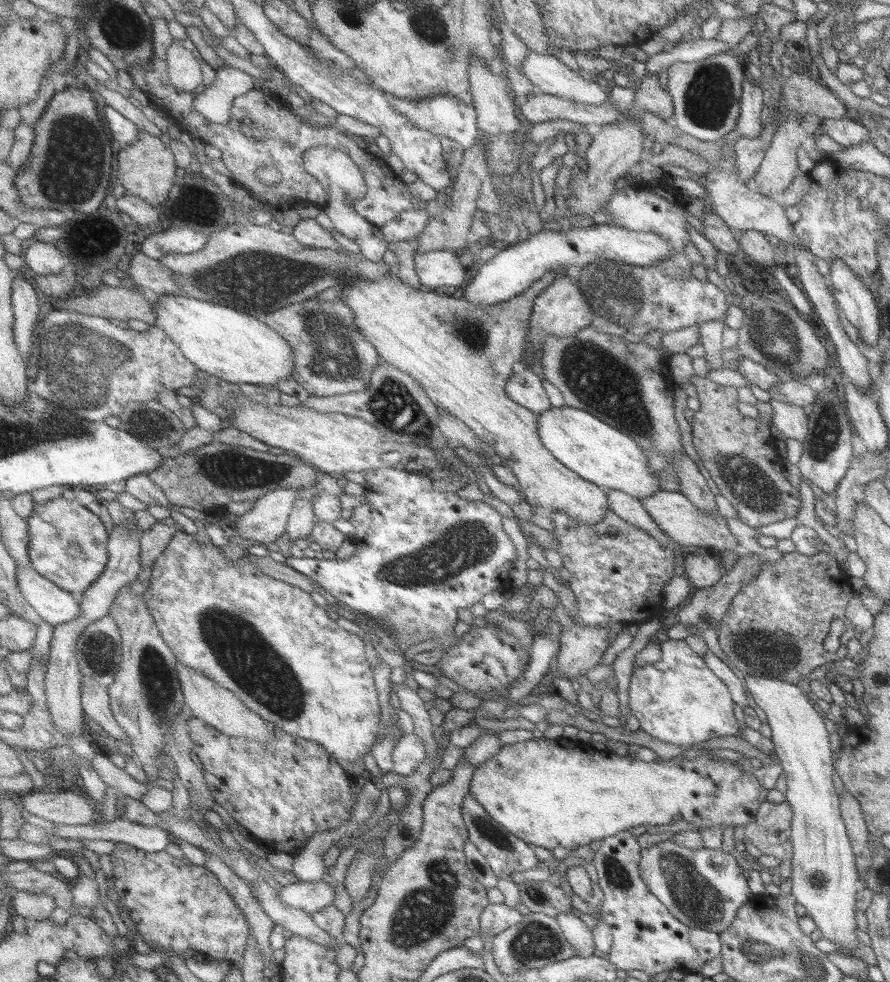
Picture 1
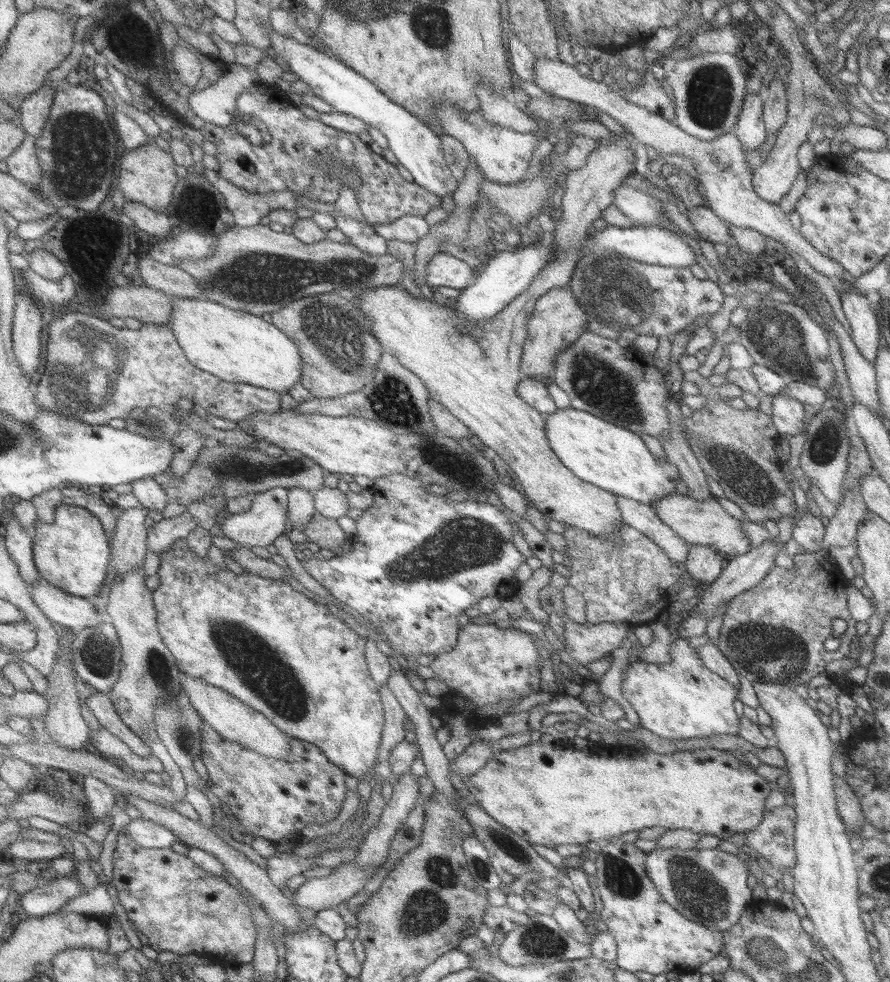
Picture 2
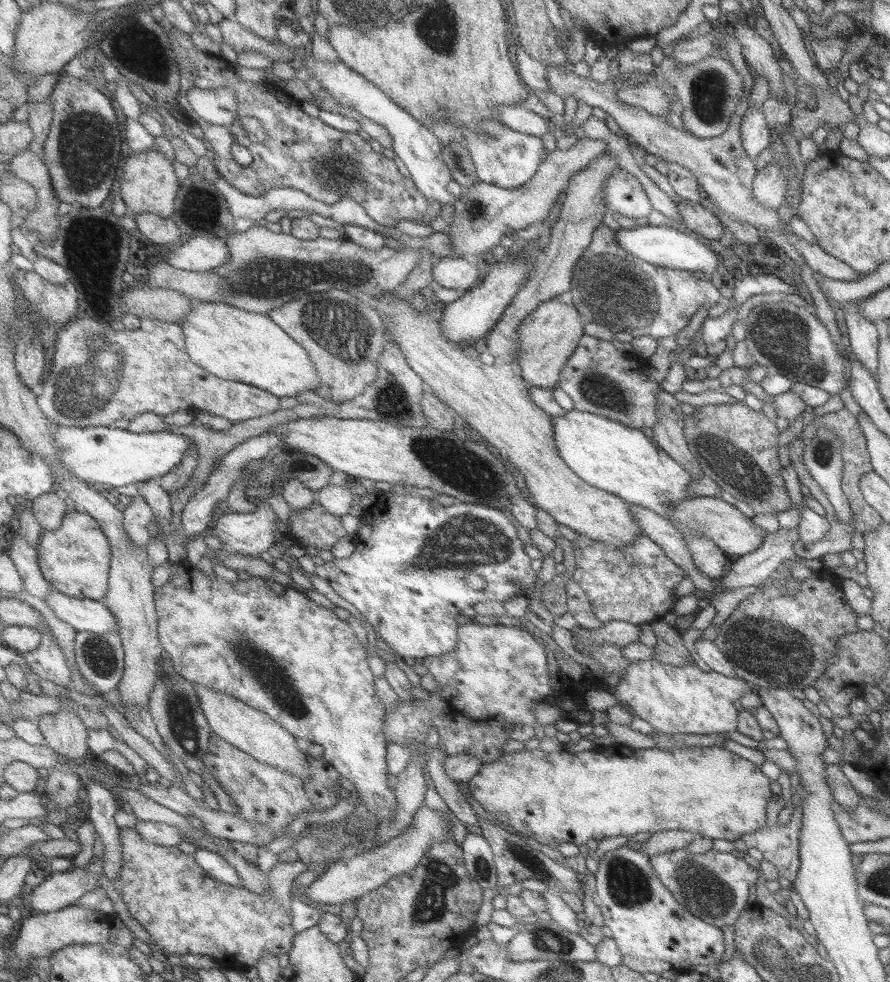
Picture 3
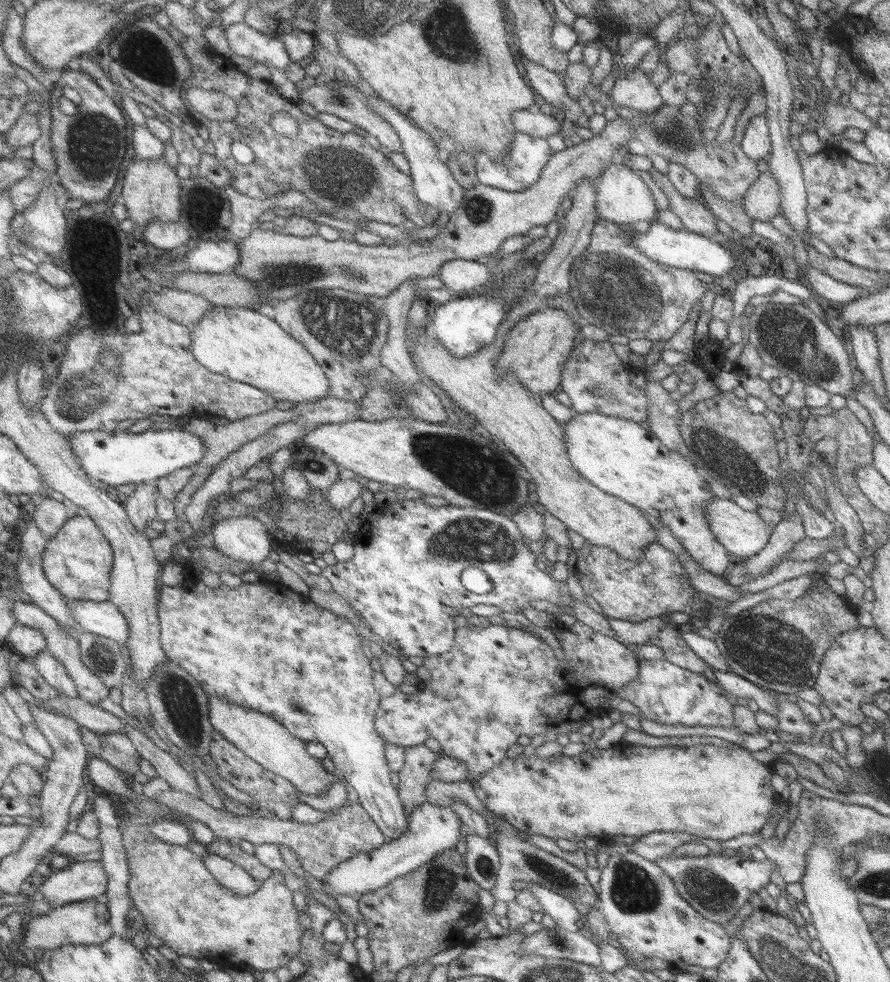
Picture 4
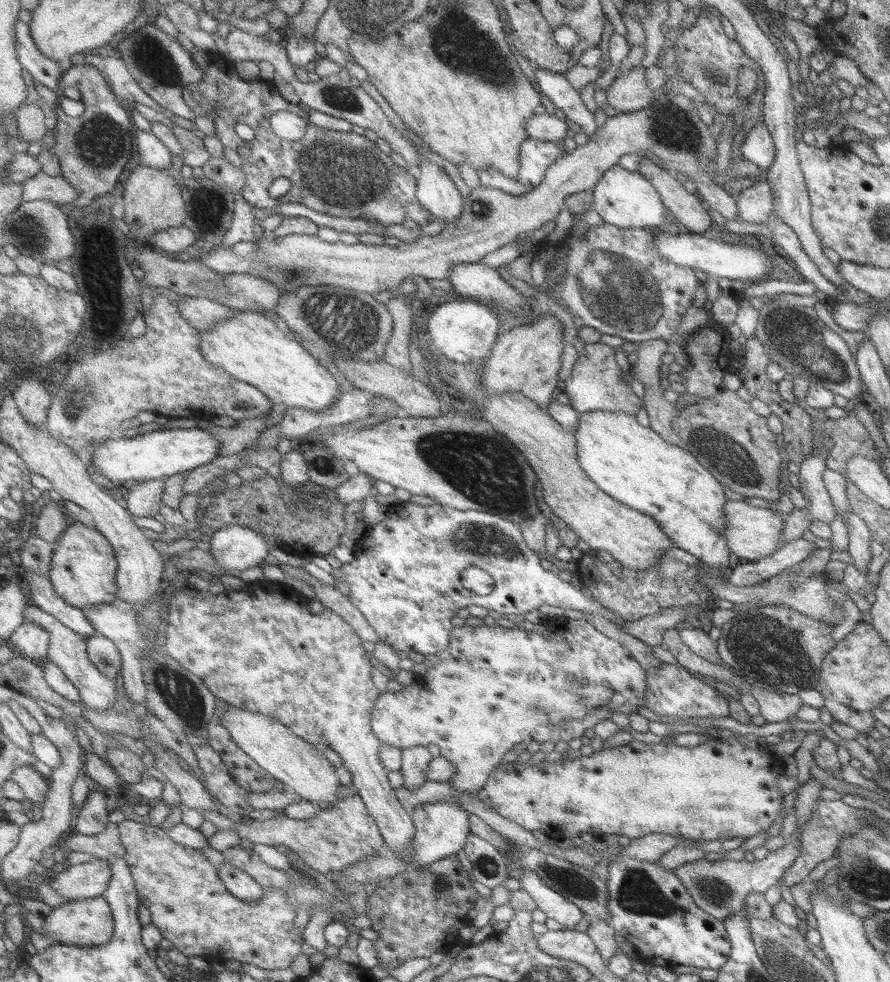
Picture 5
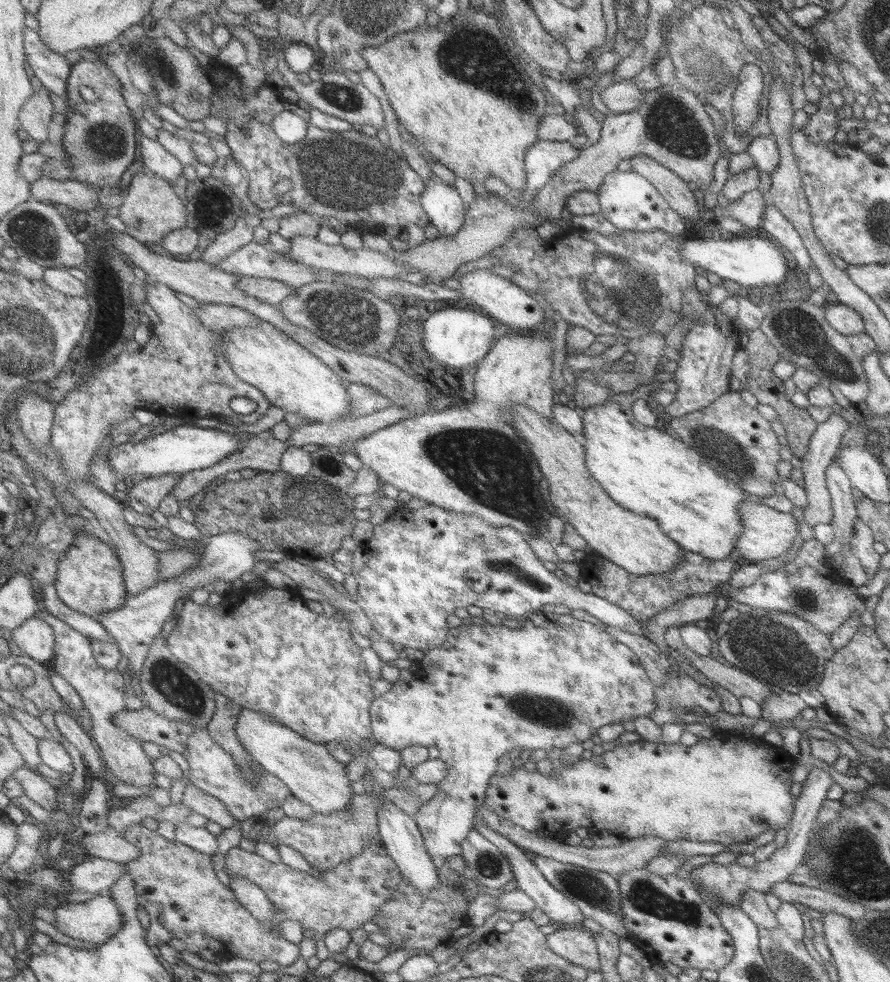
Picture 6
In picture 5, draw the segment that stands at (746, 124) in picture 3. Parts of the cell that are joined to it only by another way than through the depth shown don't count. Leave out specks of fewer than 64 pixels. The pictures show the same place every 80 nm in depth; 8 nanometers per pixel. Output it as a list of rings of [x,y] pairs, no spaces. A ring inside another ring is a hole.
[[[758,122],[749,132],[739,146],[742,158],[752,163],[757,169],[766,170],[773,161],[773,144],[767,129]]]

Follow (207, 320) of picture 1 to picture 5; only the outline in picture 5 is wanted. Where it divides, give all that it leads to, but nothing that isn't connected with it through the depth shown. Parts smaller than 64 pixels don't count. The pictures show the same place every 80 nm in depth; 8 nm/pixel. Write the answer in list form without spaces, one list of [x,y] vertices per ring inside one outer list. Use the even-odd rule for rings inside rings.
[[[255,310],[238,311],[233,318],[228,318],[223,322],[218,322],[215,326],[212,326],[210,330],[202,331],[202,339],[200,344],[200,349],[204,354],[204,357],[211,362],[212,365],[218,366],[219,368],[224,368],[229,374],[232,374],[235,378],[238,378],[241,383],[250,383],[251,386],[258,387],[262,390],[273,403],[282,404],[286,409],[289,408],[302,408],[303,410],[314,410],[315,412],[321,412],[324,409],[331,408],[340,397],[340,384],[336,376],[326,367],[323,363],[319,362],[319,359],[302,343],[298,338],[294,337],[289,331],[283,330],[282,327],[278,325],[274,319],[270,319],[261,312]]]

